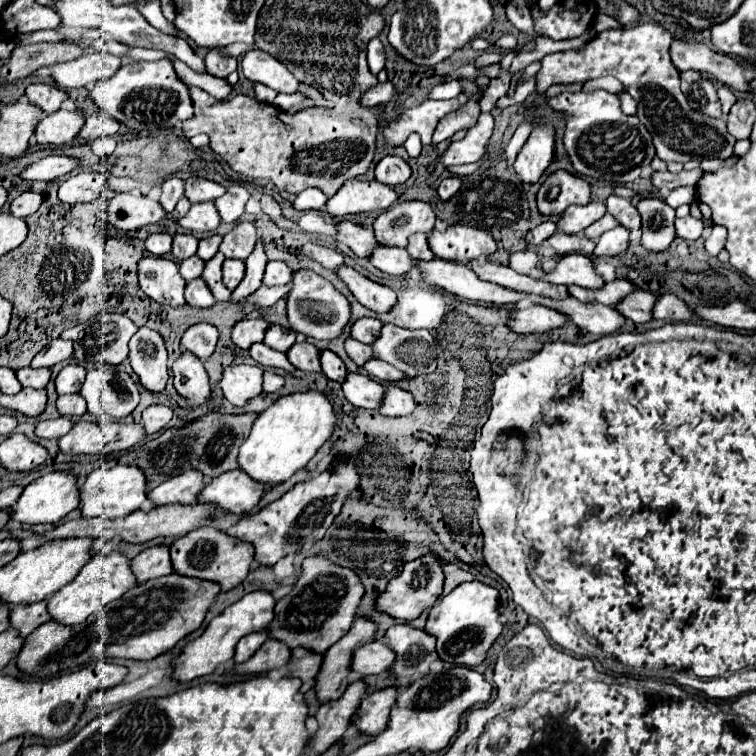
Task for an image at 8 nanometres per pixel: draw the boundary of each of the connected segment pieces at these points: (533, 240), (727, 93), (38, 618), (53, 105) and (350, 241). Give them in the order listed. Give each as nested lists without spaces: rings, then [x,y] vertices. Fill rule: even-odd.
[[[542,222],[540,226],[536,226],[534,230],[530,230],[530,232],[526,234],[526,242],[532,244],[532,246],[538,246],[538,244],[542,244],[544,240],[548,240],[554,232],[556,232],[556,224],[554,224],[554,222]]]
[[[720,86],[720,88],[718,88],[718,96],[720,96],[720,102],[722,102],[722,110],[724,110],[724,114],[728,114],[728,110],[732,108],[732,104],[736,102],[734,92],[732,92],[728,86]]]
[[[40,600],[40,604],[28,604],[28,608],[12,608],[12,628],[20,630],[22,636],[30,636],[40,624],[48,622],[48,600]]]
[[[40,82],[40,84],[30,84],[30,86],[26,88],[26,96],[28,96],[28,100],[30,100],[32,104],[40,106],[46,114],[56,112],[56,110],[62,106],[62,102],[68,98],[66,90],[58,88],[56,84],[44,84],[44,82]]]
[[[352,220],[338,222],[334,240],[346,244],[356,256],[362,256],[362,258],[368,258],[370,252],[372,252],[372,248],[376,246],[374,232],[370,228],[364,228],[360,224],[352,222]]]

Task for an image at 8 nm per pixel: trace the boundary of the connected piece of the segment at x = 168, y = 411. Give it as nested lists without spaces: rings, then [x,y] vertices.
[[[152,404],[142,412],[142,422],[148,434],[160,432],[162,428],[166,428],[166,424],[172,418],[172,408],[170,406],[162,406],[162,404]]]

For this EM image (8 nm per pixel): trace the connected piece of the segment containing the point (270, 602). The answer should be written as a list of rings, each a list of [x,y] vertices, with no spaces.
[[[254,590],[254,592],[246,594],[242,600],[238,600],[236,604],[228,606],[220,616],[216,616],[208,624],[206,632],[200,638],[196,638],[184,646],[182,654],[174,660],[174,664],[176,664],[174,678],[180,682],[190,682],[204,674],[212,674],[222,664],[228,664],[232,660],[234,648],[242,636],[268,628],[268,624],[272,622],[272,616],[274,616],[274,606],[276,606],[276,598],[272,592],[266,592],[266,590]]]

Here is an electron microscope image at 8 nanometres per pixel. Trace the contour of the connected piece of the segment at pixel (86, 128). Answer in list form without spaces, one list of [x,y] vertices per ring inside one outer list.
[[[96,112],[96,114],[92,114],[92,116],[86,118],[86,124],[80,130],[80,138],[84,138],[84,140],[106,138],[106,136],[116,134],[118,128],[120,128],[118,120],[112,120],[110,116],[106,116],[102,112]]]

